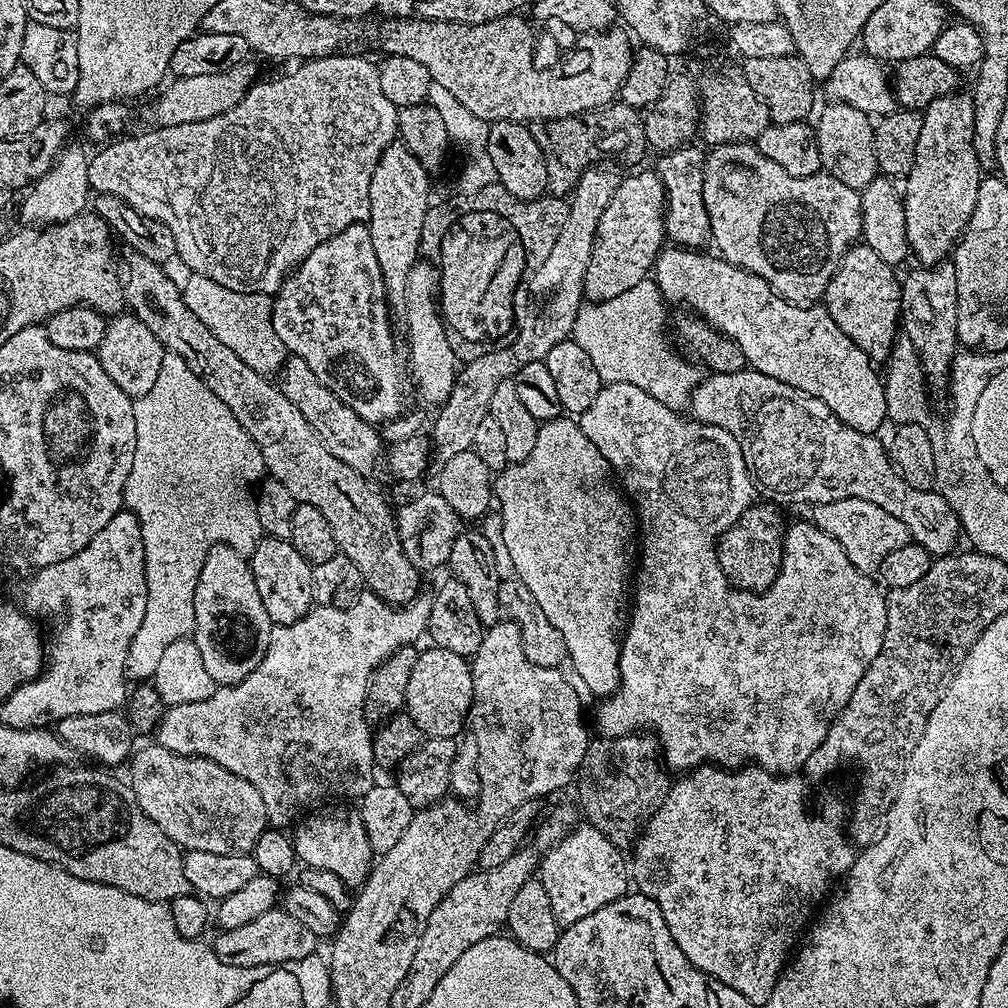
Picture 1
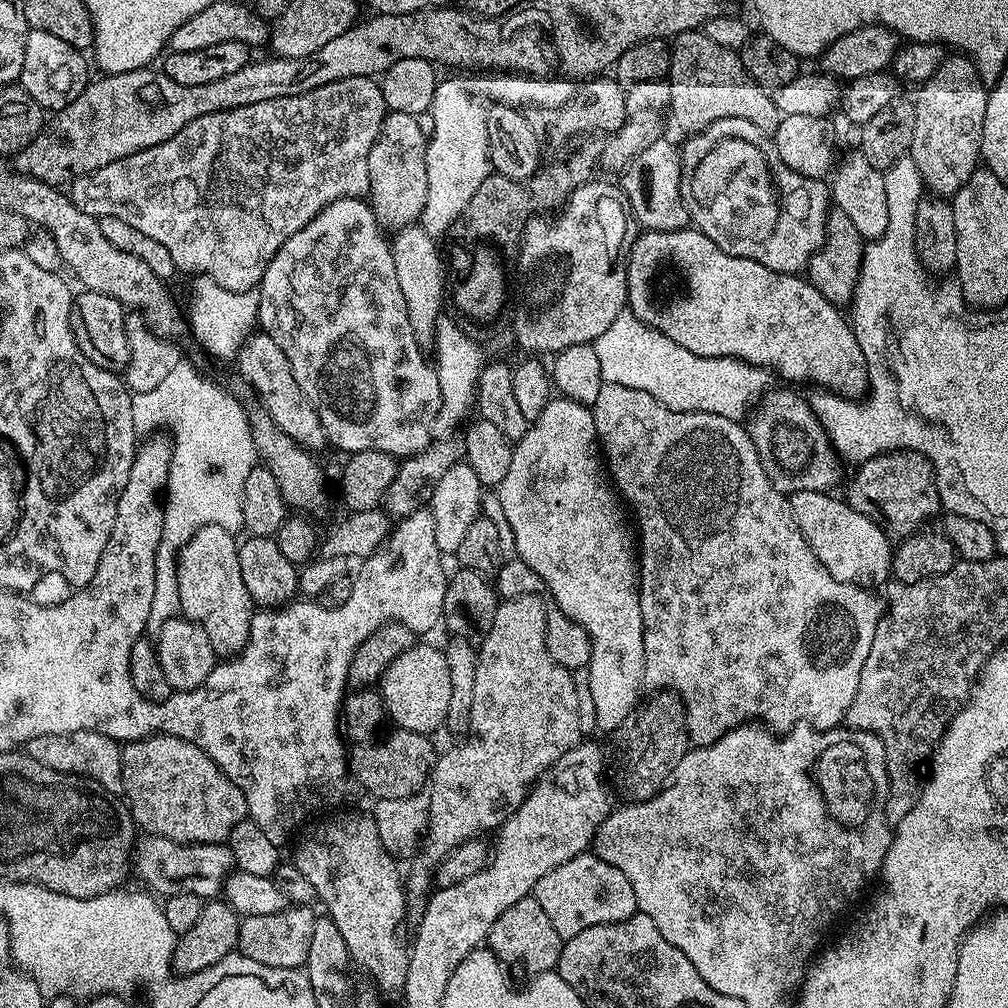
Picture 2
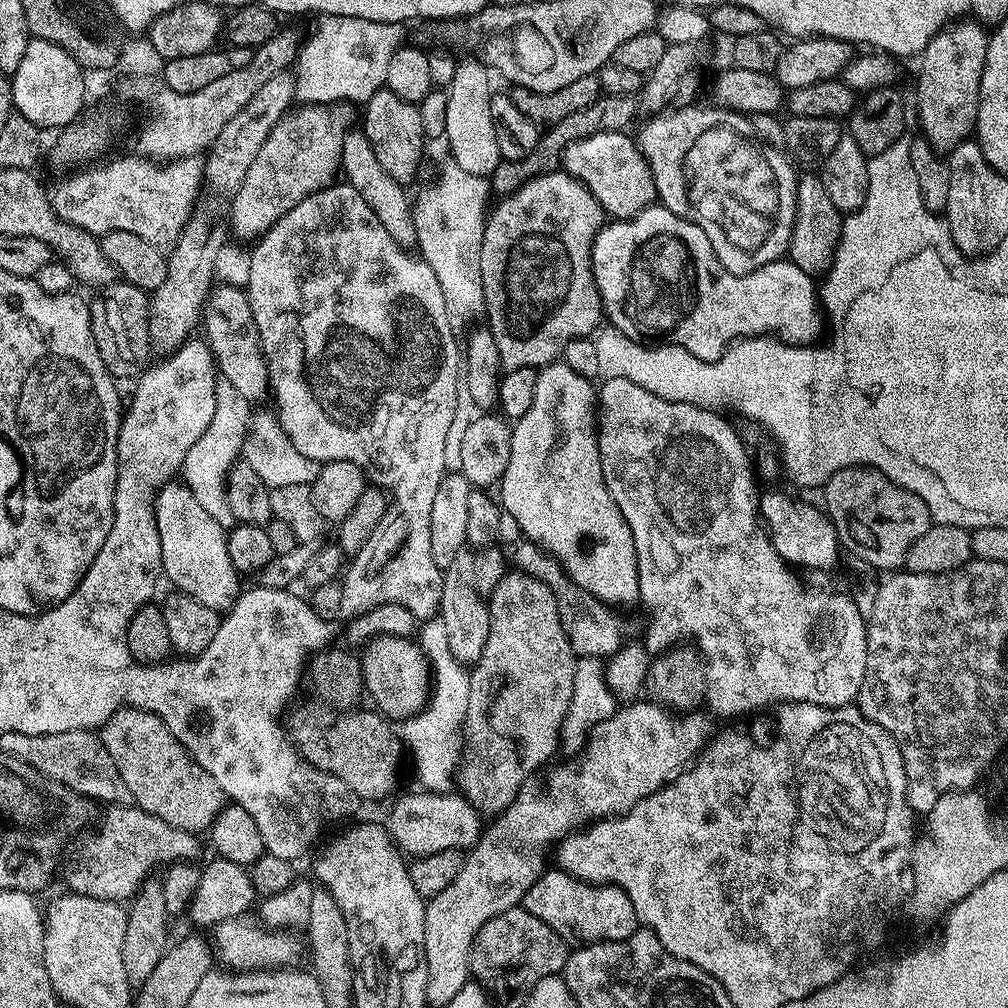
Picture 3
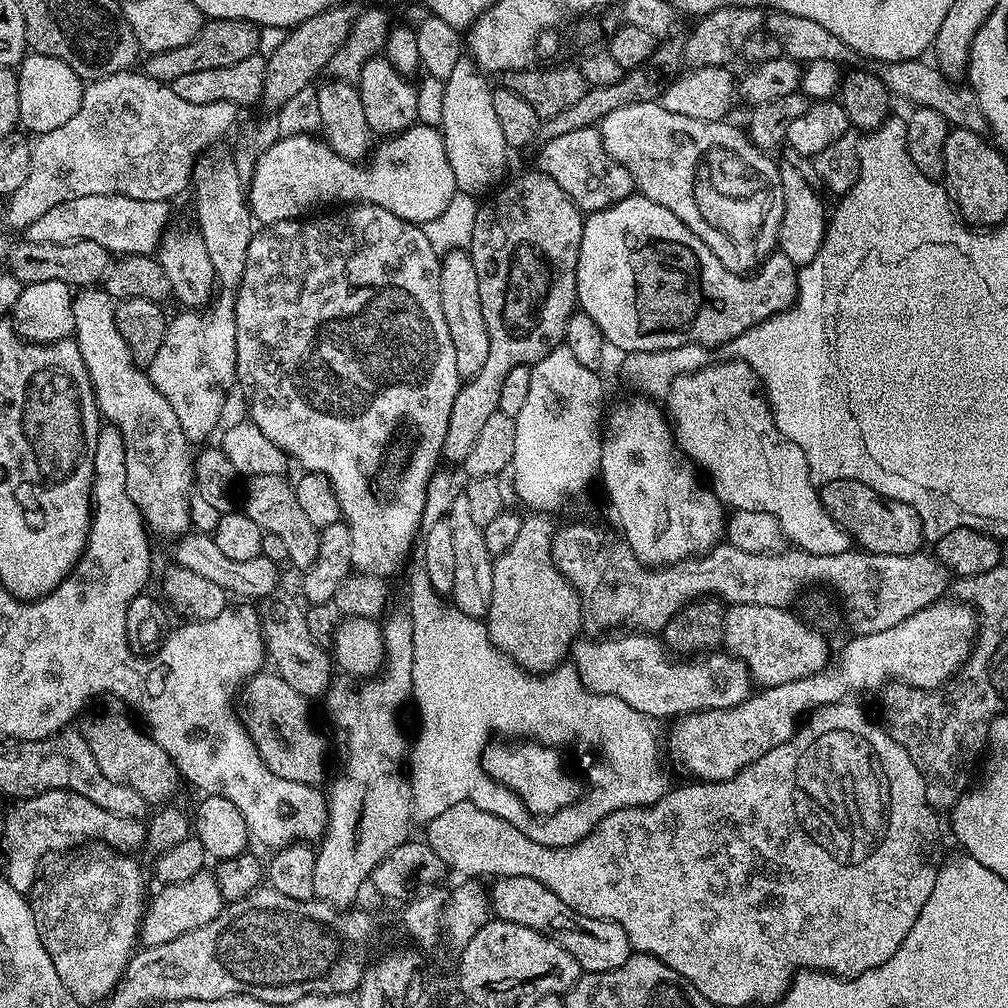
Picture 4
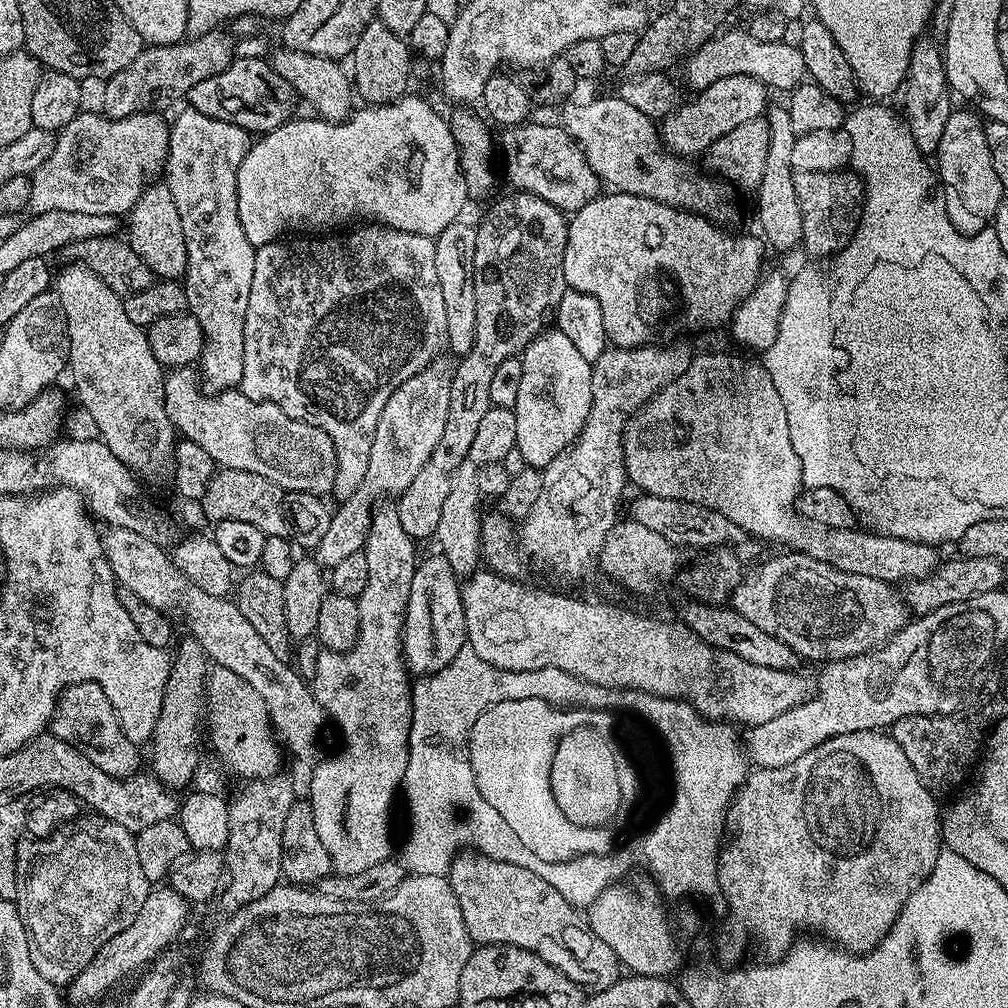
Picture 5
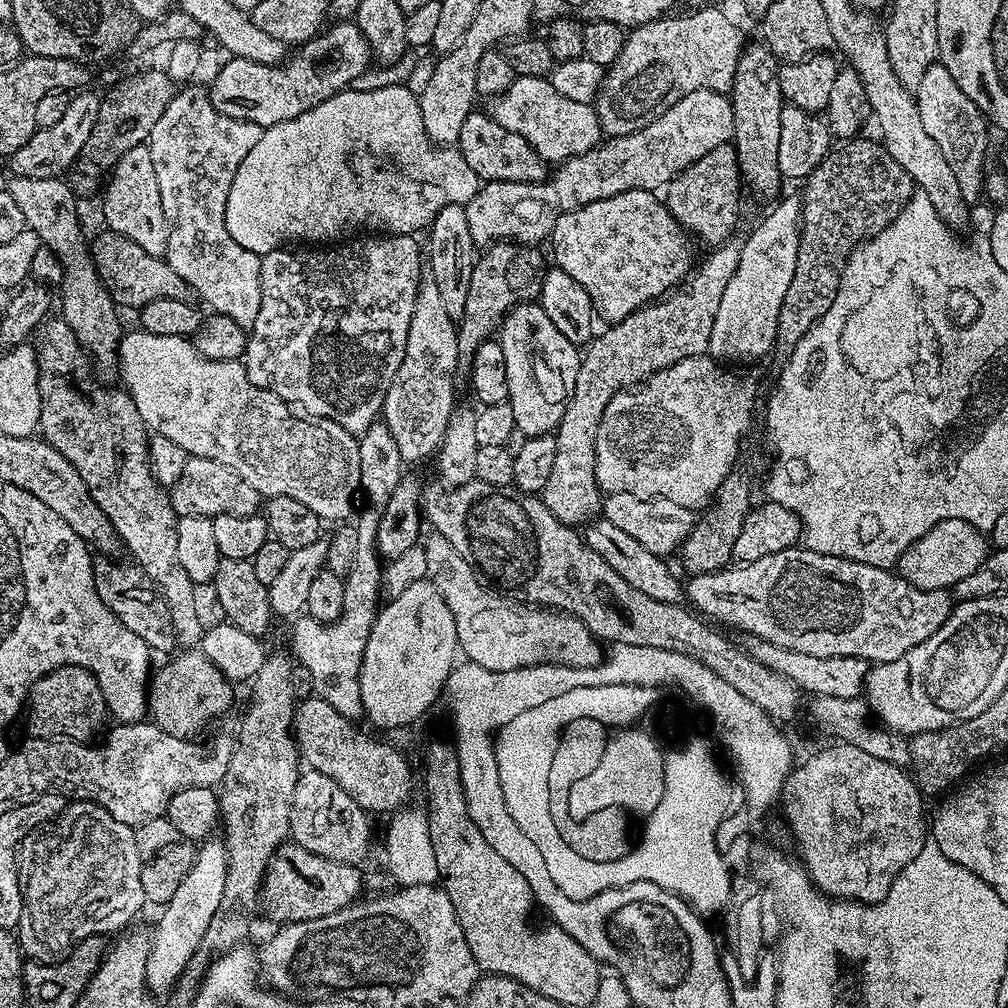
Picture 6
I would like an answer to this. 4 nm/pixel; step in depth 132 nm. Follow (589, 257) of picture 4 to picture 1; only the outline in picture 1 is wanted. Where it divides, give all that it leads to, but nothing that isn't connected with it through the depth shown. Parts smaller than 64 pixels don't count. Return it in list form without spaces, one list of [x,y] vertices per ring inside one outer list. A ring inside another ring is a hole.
[[[668,246],[661,251],[660,255],[656,257],[656,267],[654,269],[654,279],[656,285],[660,288],[660,293],[664,295],[665,301],[669,305],[686,302],[690,304],[691,308],[698,316],[705,321],[712,324],[713,327],[719,329],[724,336],[730,338],[742,350],[744,359],[749,369],[766,374],[770,378],[778,378],[778,382],[786,382],[786,386],[794,386],[798,390],[802,390],[806,394],[810,394],[814,398],[818,398],[822,402],[826,402],[826,406],[830,406],[830,410],[835,414],[836,419],[840,420],[846,426],[850,426],[859,432],[867,432],[869,434],[879,433],[879,428],[883,426],[884,420],[889,419],[888,403],[886,402],[886,394],[884,393],[884,380],[876,373],[877,365],[869,360],[868,355],[858,348],[854,342],[847,337],[834,324],[833,318],[823,306],[801,306],[798,304],[791,304],[788,300],[783,300],[773,288],[768,285],[762,278],[758,278],[758,274],[750,274],[745,268],[739,268],[733,264],[728,263],[727,260],[721,258],[719,255],[711,254],[707,256],[707,251],[693,250],[691,248],[681,248],[679,246]]]

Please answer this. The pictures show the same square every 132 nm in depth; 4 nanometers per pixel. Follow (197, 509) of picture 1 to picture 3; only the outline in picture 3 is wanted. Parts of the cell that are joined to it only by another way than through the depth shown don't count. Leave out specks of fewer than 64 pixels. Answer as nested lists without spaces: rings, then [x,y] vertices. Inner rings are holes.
[[[223,378],[216,382],[216,405],[214,406],[214,418],[210,418],[210,426],[206,426],[206,434],[190,446],[190,454],[186,454],[182,469],[182,483],[198,498],[202,510],[210,514],[210,518],[217,520],[219,524],[232,526],[237,523],[234,514],[230,514],[230,506],[226,502],[226,478],[233,464],[241,459],[243,440],[246,438],[250,417],[250,401],[242,398],[230,382]]]

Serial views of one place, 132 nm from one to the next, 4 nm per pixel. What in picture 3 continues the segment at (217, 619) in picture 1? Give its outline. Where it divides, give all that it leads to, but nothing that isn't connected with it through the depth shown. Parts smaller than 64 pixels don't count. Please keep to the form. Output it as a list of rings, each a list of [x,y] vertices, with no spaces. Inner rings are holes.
[[[169,482],[156,493],[154,518],[162,542],[162,572],[175,591],[185,592],[190,598],[210,606],[210,610],[221,614],[232,607],[242,591],[241,575],[230,562],[228,532],[206,510],[198,498],[182,482]]]

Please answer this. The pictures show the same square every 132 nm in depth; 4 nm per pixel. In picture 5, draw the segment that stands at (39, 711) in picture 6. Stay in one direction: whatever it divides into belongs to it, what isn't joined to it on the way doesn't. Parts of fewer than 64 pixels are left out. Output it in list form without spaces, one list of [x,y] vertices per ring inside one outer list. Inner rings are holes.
[[[78,682],[58,697],[50,732],[62,738],[62,742],[80,749],[90,762],[94,762],[94,766],[98,766],[98,770],[106,770],[106,774],[125,777],[139,769],[136,767],[140,764],[141,749],[132,744],[126,734],[122,734],[118,714],[114,706],[110,706],[110,698],[106,698],[98,682]]]

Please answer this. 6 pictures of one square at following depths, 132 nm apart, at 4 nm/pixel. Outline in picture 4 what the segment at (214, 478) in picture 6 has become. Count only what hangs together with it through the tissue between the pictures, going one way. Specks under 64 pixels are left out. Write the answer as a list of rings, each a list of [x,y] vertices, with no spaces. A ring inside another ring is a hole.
[[[262,474],[261,476],[253,476],[247,481],[248,489],[243,489],[242,510],[250,518],[254,518],[254,522],[263,525],[266,518],[264,517],[264,508],[272,508],[272,513],[268,516],[268,524],[266,520],[267,531],[278,534],[278,538],[284,539],[286,545],[286,554],[288,555],[288,564],[291,567],[306,570],[310,566],[314,566],[314,562],[318,558],[318,546],[320,545],[320,529],[310,522],[310,518],[306,518],[306,514],[302,511],[302,506],[298,506],[298,498],[296,497],[295,487],[291,483],[287,484],[287,479],[283,475],[275,476],[274,474]]]

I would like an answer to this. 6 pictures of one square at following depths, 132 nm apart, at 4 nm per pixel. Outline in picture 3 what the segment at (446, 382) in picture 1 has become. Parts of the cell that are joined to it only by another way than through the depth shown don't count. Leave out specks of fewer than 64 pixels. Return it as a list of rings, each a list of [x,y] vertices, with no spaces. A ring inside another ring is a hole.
[[[349,130],[344,135],[340,172],[346,183],[354,186],[354,190],[358,190],[358,194],[364,199],[366,206],[370,206],[370,210],[374,210],[374,214],[378,214],[378,222],[382,222],[382,226],[386,226],[386,231],[390,233],[390,236],[404,248],[411,249],[416,243],[416,231],[412,217],[413,201],[410,196],[408,200],[407,194],[404,193],[405,185],[401,181],[390,178],[390,174],[386,174],[386,170],[382,170],[382,166],[378,162],[378,154],[374,154],[374,146],[370,146],[363,131]]]

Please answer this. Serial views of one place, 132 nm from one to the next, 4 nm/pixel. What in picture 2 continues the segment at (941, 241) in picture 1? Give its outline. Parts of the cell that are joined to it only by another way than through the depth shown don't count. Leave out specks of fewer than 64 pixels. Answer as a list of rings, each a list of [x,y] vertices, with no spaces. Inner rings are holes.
[[[948,54],[945,55],[942,66],[938,66],[932,77],[919,85],[915,92],[914,142],[910,153],[912,161],[914,166],[918,166],[918,174],[924,179],[924,188],[929,193],[951,198],[976,173],[981,163],[982,122],[986,114],[989,89],[981,80],[973,61],[963,54]]]

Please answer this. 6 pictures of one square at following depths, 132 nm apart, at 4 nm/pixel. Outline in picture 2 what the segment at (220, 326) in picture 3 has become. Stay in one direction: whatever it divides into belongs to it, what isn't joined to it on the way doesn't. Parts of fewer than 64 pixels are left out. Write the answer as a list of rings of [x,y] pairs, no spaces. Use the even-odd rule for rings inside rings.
[[[257,331],[241,345],[234,363],[240,367],[240,376],[256,391],[259,407],[270,414],[270,418],[284,434],[294,438],[303,448],[317,450],[316,448],[329,447],[326,430],[322,430],[322,422],[314,410],[312,403],[306,398],[302,386],[298,386],[298,378],[294,378],[294,371],[286,354],[275,344],[274,339],[263,331]]]

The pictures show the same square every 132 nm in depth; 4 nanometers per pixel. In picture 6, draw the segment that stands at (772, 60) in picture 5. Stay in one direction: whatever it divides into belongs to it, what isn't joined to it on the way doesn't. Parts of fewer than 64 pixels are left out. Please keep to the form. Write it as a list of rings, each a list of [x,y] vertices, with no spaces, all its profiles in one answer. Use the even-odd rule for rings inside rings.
[[[702,8],[689,16],[669,14],[631,29],[624,37],[622,54],[607,65],[604,81],[595,95],[594,107],[600,127],[609,137],[634,134],[654,118],[666,114],[678,98],[709,88],[727,93],[736,77],[746,39],[724,12]]]

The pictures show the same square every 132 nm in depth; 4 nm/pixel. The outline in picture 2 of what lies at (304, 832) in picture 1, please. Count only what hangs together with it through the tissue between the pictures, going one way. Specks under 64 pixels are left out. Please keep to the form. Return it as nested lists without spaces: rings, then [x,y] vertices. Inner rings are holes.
[[[344,812],[341,816],[332,816],[324,820],[300,845],[296,848],[294,862],[302,875],[314,886],[317,901],[328,907],[327,915],[338,926],[342,939],[348,947],[348,959],[356,964],[373,980],[375,991],[399,993],[406,982],[408,969],[409,945],[404,944],[404,932],[400,927],[406,916],[406,884],[402,879],[402,872],[396,869],[397,861],[382,844],[378,836],[378,826],[371,815],[360,812]]]

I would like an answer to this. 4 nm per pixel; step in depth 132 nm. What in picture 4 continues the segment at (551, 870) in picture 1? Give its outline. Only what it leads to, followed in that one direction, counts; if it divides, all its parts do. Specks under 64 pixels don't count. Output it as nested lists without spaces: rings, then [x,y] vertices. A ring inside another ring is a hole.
[[[501,876],[493,884],[496,885],[490,888],[490,912],[495,919],[530,926],[530,930],[538,930],[543,936],[557,940],[563,948],[570,950],[570,954],[574,954],[584,972],[614,970],[633,955],[632,943],[626,938],[622,926],[609,920],[586,918],[570,910],[570,906],[566,906],[554,890],[542,886],[542,882],[529,876]]]

